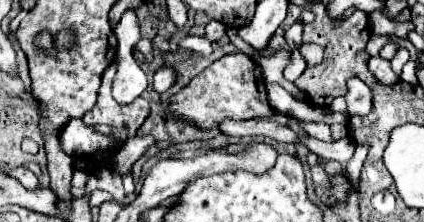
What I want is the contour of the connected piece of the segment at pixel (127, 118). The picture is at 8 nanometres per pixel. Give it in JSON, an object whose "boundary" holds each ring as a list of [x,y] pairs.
{"boundary":[[[110,65],[104,75],[102,75],[102,85],[98,93],[98,101],[92,111],[84,113],[82,121],[86,125],[109,125],[112,127],[111,136],[114,140],[119,140],[119,129],[126,127],[128,137],[134,137],[144,119],[150,115],[150,105],[146,99],[138,97],[130,105],[120,105],[112,97],[112,81],[114,81],[116,67]]]}

